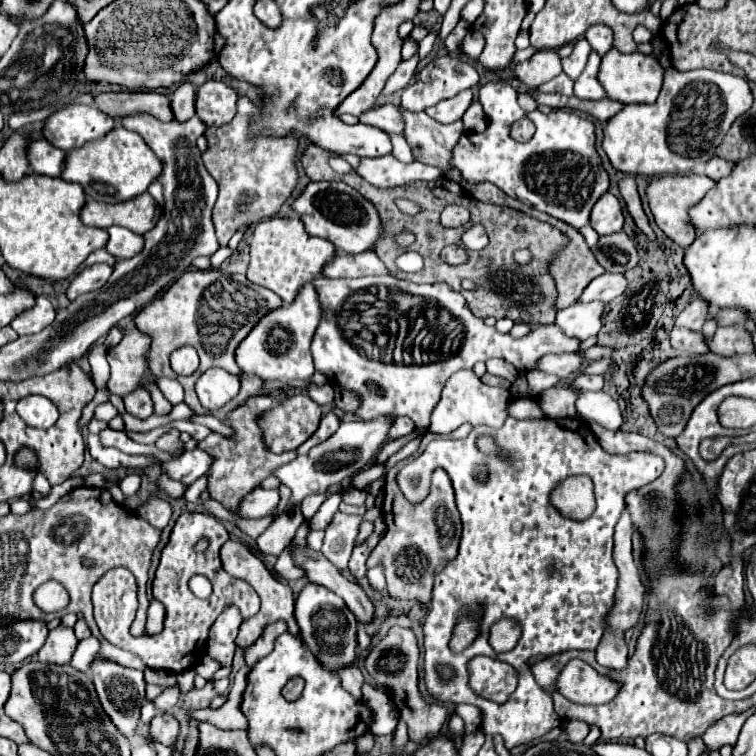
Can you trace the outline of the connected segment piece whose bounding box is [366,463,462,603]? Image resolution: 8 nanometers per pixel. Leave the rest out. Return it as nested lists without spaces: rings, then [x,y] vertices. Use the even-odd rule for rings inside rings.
[[[397,463],[386,473],[382,513],[384,521],[388,523],[388,531],[384,533],[380,543],[372,549],[366,565],[374,567],[382,563],[386,567],[388,593],[392,597],[430,603],[434,575],[442,571],[446,563],[454,561],[454,555],[458,555],[458,543],[462,533],[460,515],[454,503],[454,491],[450,487],[450,481],[442,471],[436,471],[428,499],[424,499],[424,503],[420,505],[410,505],[394,481],[402,465],[404,463]]]

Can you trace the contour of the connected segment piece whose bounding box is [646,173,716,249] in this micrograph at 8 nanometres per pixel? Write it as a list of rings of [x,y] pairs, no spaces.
[[[688,173],[688,175],[664,175],[664,177],[654,177],[648,187],[646,187],[646,199],[650,205],[650,211],[654,215],[656,225],[666,233],[666,237],[670,237],[674,243],[678,243],[682,249],[690,247],[692,241],[696,239],[696,229],[690,225],[688,221],[688,209],[692,205],[696,205],[712,187],[716,185],[716,181],[712,181],[706,175],[696,175],[696,173]]]

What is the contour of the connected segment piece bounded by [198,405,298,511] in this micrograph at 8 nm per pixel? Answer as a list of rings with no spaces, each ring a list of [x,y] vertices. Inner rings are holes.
[[[246,405],[234,409],[230,413],[230,419],[224,419],[224,423],[234,431],[234,435],[224,437],[218,433],[210,433],[204,441],[198,443],[198,449],[206,451],[214,457],[214,463],[210,467],[210,483],[208,483],[210,495],[216,501],[220,501],[228,511],[238,511],[238,503],[242,503],[242,499],[250,491],[260,487],[260,483],[266,477],[270,477],[278,467],[290,463],[298,453],[288,451],[282,455],[274,455],[274,453],[266,451],[264,443],[262,443],[260,427],[254,423],[254,413]]]

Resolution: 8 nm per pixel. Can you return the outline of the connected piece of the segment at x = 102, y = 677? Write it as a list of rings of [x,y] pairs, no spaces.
[[[96,659],[96,661],[92,663],[90,673],[92,673],[92,679],[94,679],[94,687],[96,687],[98,699],[100,699],[100,703],[102,703],[102,709],[106,711],[106,715],[110,717],[110,721],[114,723],[114,727],[118,727],[118,731],[122,731],[122,735],[126,735],[128,739],[134,737],[136,727],[138,727],[138,723],[140,723],[142,701],[146,699],[146,697],[144,697],[146,681],[144,681],[142,671],[126,669],[126,667],[122,667],[122,665]]]

